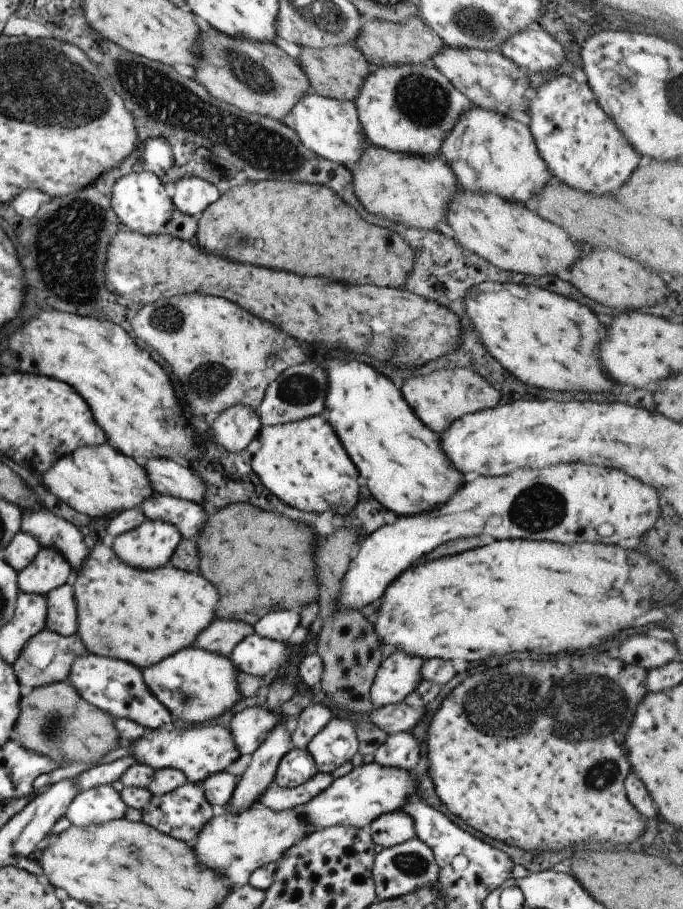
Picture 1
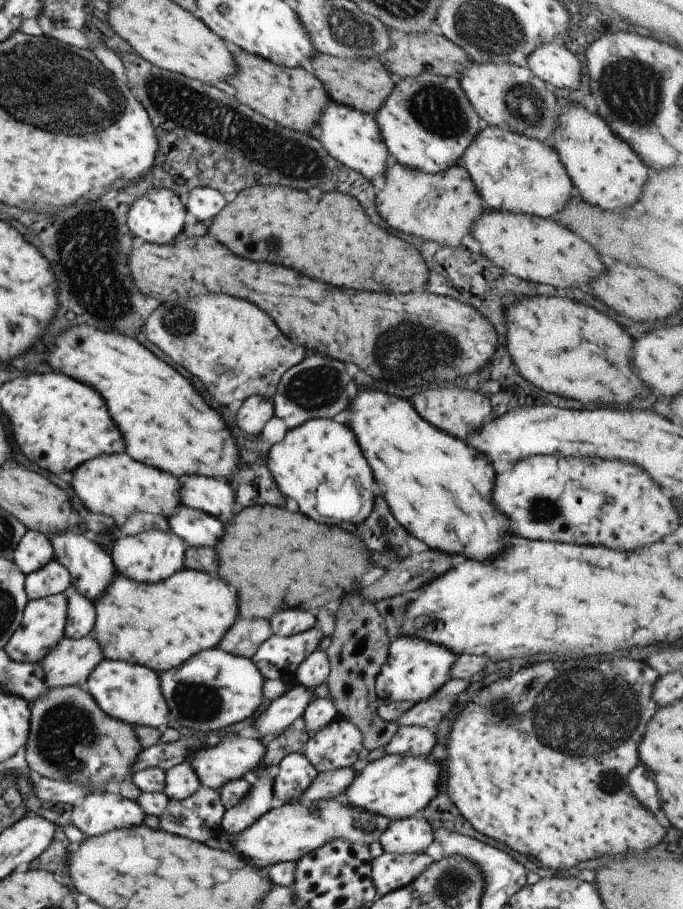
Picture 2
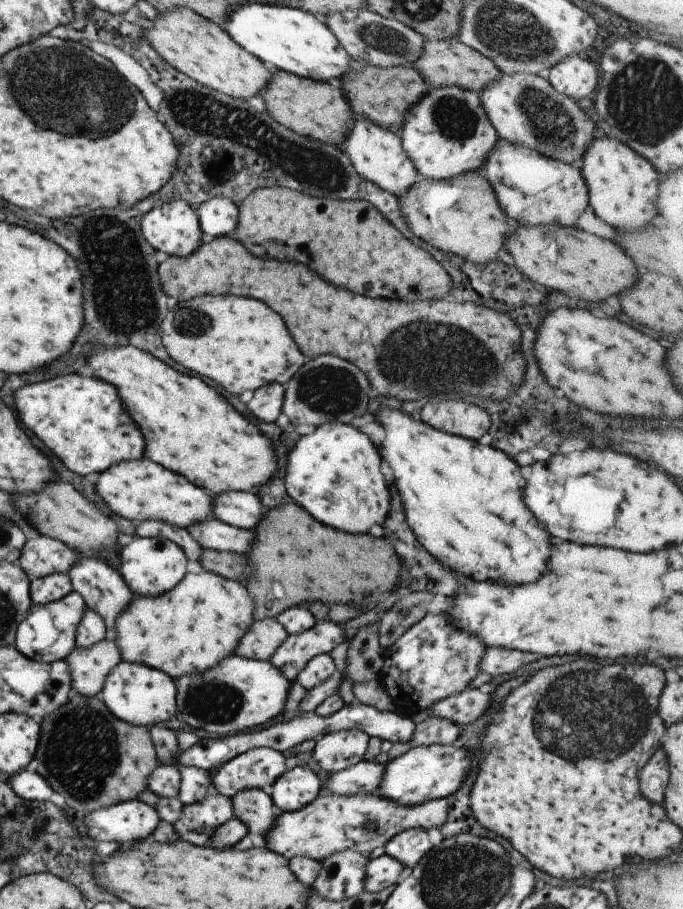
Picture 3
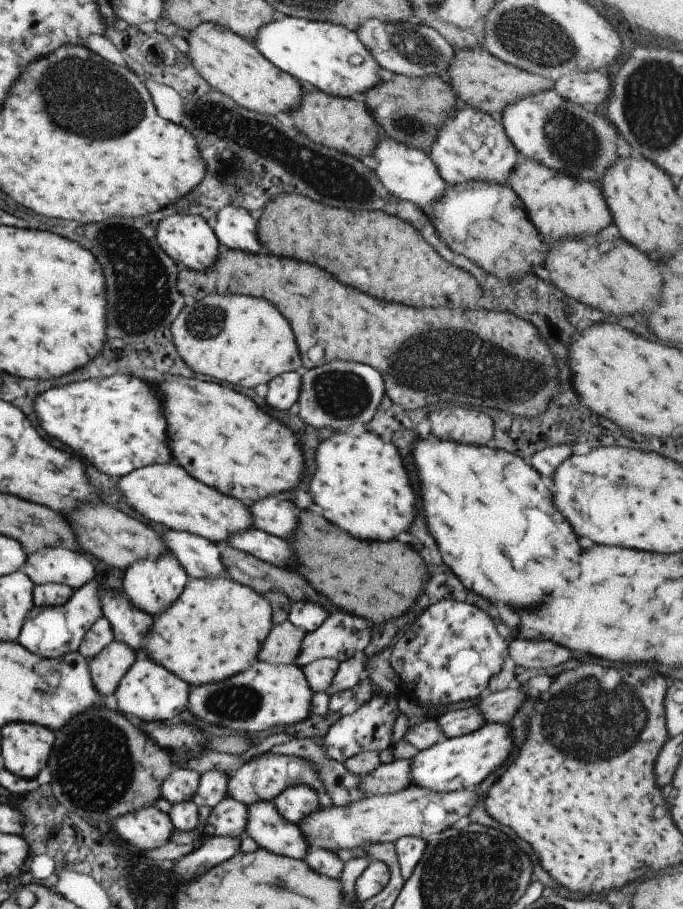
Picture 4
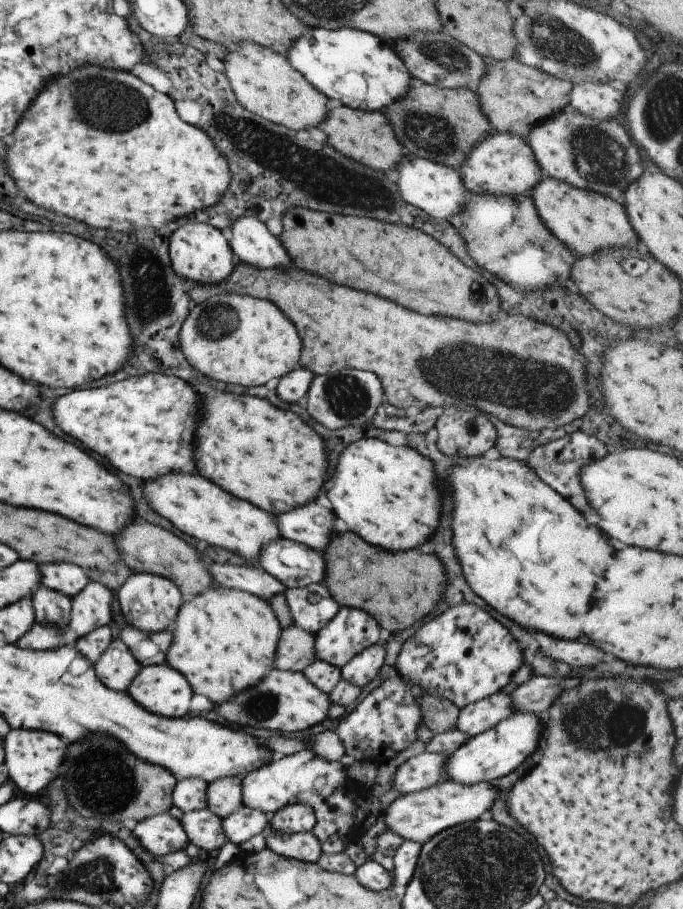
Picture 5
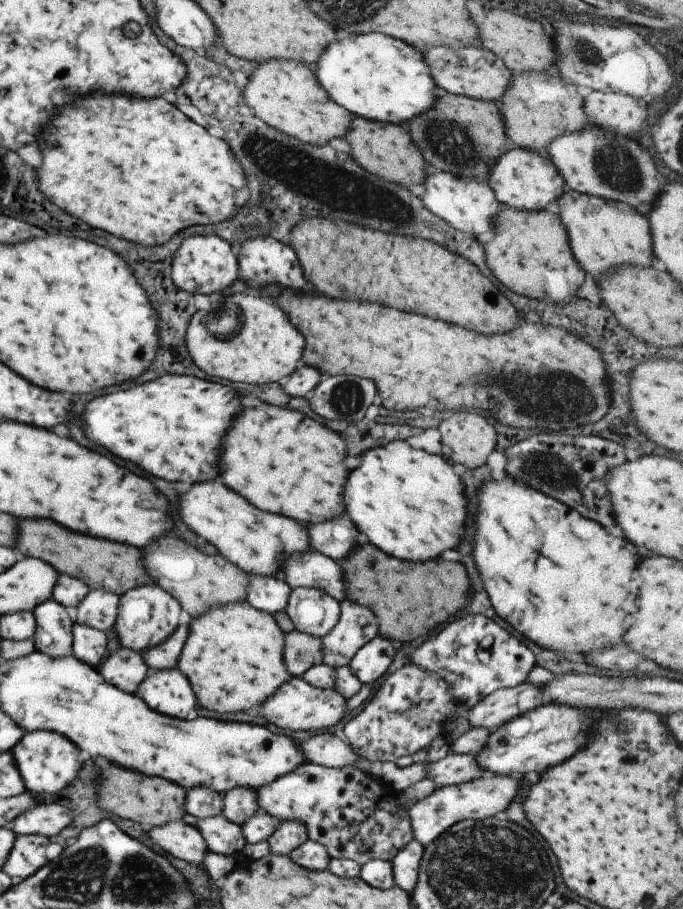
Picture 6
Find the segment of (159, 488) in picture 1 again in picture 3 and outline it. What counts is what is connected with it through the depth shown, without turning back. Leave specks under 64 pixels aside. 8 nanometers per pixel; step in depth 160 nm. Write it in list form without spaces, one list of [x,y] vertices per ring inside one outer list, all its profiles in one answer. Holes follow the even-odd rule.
[[[227,492],[213,498],[212,514],[225,524],[251,530],[263,516],[263,506],[253,492]]]

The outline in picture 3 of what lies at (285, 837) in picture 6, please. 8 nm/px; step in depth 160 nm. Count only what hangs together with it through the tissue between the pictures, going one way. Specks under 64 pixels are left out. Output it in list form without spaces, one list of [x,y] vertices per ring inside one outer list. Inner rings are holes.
[[[305,765],[285,771],[272,784],[272,803],[282,813],[298,811],[321,794],[320,778]]]

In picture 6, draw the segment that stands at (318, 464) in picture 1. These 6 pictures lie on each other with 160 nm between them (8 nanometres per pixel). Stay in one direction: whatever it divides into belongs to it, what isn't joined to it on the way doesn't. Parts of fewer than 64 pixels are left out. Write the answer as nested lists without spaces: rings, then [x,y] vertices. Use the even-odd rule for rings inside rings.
[[[405,441],[387,443],[361,456],[359,468],[355,468],[347,478],[343,504],[347,516],[355,524],[362,539],[400,561],[424,563],[425,560],[431,560],[443,550],[455,548],[465,530],[463,524],[467,512],[459,476],[453,474],[453,468],[441,454],[432,455],[421,449],[411,448]]]

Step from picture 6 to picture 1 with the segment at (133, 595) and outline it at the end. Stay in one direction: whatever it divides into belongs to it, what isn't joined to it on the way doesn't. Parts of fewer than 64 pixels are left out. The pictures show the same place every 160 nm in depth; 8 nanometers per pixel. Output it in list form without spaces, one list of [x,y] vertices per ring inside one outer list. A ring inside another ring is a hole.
[[[147,519],[134,529],[113,537],[110,548],[127,566],[153,570],[168,564],[181,539],[176,526]]]

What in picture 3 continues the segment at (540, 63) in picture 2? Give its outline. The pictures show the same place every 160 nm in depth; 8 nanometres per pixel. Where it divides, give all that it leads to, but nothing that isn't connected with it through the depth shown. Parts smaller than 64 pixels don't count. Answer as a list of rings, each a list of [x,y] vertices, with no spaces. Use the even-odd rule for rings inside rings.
[[[569,55],[547,70],[544,77],[558,93],[577,101],[596,89],[599,72],[586,57]]]

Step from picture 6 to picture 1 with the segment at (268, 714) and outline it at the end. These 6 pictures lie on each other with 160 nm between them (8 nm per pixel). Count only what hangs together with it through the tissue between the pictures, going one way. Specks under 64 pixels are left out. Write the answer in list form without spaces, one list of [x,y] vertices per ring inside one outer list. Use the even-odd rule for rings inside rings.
[[[185,648],[143,670],[143,682],[150,693],[170,712],[173,720],[199,724],[231,710],[241,698],[237,673],[229,657],[198,648]]]

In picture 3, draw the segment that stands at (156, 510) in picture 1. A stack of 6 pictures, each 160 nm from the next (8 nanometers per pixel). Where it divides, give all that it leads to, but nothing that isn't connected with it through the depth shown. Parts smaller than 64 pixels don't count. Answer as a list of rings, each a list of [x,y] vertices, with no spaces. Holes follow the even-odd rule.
[[[211,516],[209,520],[192,524],[186,528],[191,535],[204,549],[214,551],[233,552],[245,555],[252,548],[253,532],[233,528]]]

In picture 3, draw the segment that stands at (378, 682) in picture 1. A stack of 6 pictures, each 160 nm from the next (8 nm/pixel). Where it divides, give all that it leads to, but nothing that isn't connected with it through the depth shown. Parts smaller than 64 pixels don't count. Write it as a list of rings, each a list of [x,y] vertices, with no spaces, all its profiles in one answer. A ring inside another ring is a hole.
[[[445,611],[425,613],[386,651],[377,678],[392,700],[409,704],[411,698],[411,704],[419,710],[429,709],[440,700],[468,688],[480,671],[484,652],[483,642],[474,634],[458,629]]]

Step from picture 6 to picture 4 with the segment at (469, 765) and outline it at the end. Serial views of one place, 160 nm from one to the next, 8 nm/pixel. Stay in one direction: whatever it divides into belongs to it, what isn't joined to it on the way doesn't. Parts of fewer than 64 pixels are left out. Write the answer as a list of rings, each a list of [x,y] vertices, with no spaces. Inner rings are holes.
[[[395,759],[394,761],[381,763],[375,770],[364,777],[360,777],[360,789],[362,793],[369,795],[386,795],[399,792],[410,784],[410,762],[411,759]]]

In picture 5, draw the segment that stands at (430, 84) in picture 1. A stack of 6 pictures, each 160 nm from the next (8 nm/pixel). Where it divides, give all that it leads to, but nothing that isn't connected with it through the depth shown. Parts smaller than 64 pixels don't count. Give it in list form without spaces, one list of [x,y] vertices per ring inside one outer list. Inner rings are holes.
[[[493,130],[466,155],[459,169],[466,190],[473,195],[503,195],[508,197],[529,196],[544,174],[541,172],[533,151],[519,136],[497,133]]]

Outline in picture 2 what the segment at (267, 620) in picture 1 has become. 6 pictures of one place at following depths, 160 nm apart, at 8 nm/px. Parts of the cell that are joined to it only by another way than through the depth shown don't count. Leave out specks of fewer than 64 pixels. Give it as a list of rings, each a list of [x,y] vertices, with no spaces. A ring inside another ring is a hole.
[[[284,609],[274,613],[268,622],[272,635],[287,637],[314,627],[315,615],[303,609]]]

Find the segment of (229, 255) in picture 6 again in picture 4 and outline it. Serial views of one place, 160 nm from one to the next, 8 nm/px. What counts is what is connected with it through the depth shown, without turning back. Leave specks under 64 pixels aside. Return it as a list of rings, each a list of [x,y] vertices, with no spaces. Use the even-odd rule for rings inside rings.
[[[177,213],[163,218],[157,224],[157,244],[179,267],[185,267],[194,271],[206,271],[218,259],[220,254],[217,251],[219,250],[217,237],[207,225],[207,221],[199,215]]]

